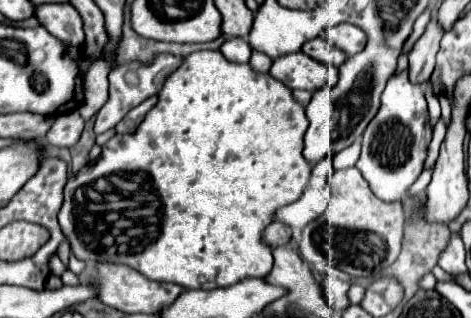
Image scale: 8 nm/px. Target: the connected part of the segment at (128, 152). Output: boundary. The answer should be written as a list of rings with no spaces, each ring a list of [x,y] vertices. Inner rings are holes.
[[[203,50],[203,52],[193,52],[193,54],[189,54],[189,56],[185,58],[185,64],[181,64],[181,68],[177,68],[177,70],[165,80],[161,92],[157,94],[157,104],[147,112],[147,116],[145,116],[145,120],[139,124],[139,128],[137,128],[133,134],[113,136],[113,138],[107,142],[107,146],[103,146],[103,152],[101,152],[101,158],[99,158],[99,160],[87,164],[87,166],[81,168],[73,178],[67,180],[67,184],[65,184],[65,202],[63,202],[61,212],[59,212],[59,224],[61,224],[61,230],[63,230],[65,238],[67,238],[69,244],[71,244],[71,252],[73,252],[77,258],[85,260],[85,262],[117,262],[117,264],[127,264],[127,266],[139,270],[139,272],[141,272],[143,276],[147,276],[149,280],[173,282],[173,284],[181,284],[183,288],[213,290],[213,288],[233,286],[233,284],[241,282],[241,280],[247,278],[247,276],[255,276],[255,278],[267,276],[267,274],[271,272],[271,268],[273,268],[273,256],[271,256],[271,248],[263,242],[261,232],[273,222],[273,214],[275,214],[277,208],[281,208],[281,206],[285,206],[285,204],[289,204],[289,202],[295,202],[295,200],[301,196],[301,192],[305,190],[305,186],[309,184],[309,178],[311,178],[311,164],[309,164],[309,162],[305,160],[305,156],[303,156],[303,134],[305,134],[305,130],[307,130],[307,124],[309,124],[309,122],[307,122],[307,116],[305,116],[305,108],[303,108],[299,102],[295,102],[291,90],[289,90],[285,84],[281,84],[279,80],[275,80],[273,76],[269,76],[269,74],[257,74],[249,64],[233,64],[233,62],[225,60],[225,56],[221,56],[219,50],[215,50],[215,52],[213,52],[213,50]],[[101,178],[107,178],[107,184],[109,184],[109,186],[113,186],[113,182],[119,182],[119,192],[115,192],[115,190],[109,188],[109,186],[107,186],[107,194],[97,192],[97,184],[99,184]]]

